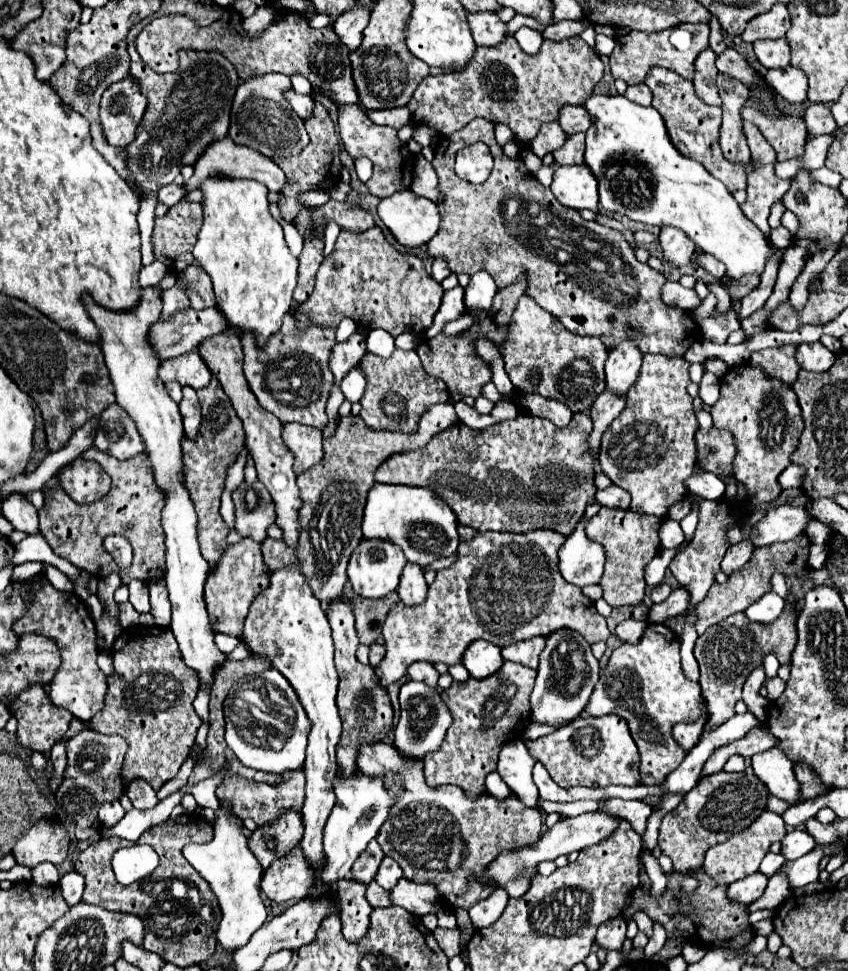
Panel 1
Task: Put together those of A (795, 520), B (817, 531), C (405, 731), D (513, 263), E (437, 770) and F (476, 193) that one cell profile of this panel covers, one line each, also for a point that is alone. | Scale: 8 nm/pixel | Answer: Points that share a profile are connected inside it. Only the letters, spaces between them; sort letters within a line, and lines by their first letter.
A
B
C
D F
E

